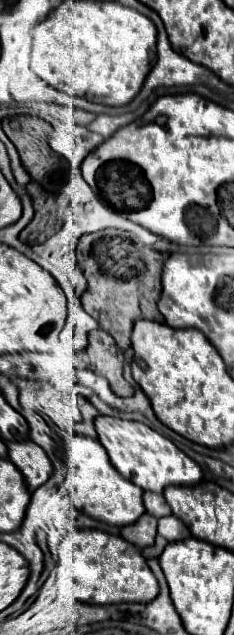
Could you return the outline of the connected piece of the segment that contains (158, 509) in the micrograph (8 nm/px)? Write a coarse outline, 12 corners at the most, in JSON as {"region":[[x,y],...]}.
{"region":[[151,491],[143,493],[145,509],[153,517],[171,515],[165,497]]}

